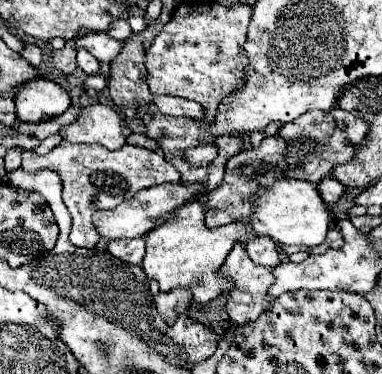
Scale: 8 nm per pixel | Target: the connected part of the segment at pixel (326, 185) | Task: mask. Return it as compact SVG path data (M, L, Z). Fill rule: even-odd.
M325 176L325 178L317 184L317 190L319 190L319 196L323 198L323 202L327 202L327 204L337 202L337 200L341 198L341 194L345 192L343 184L335 182L333 176Z

